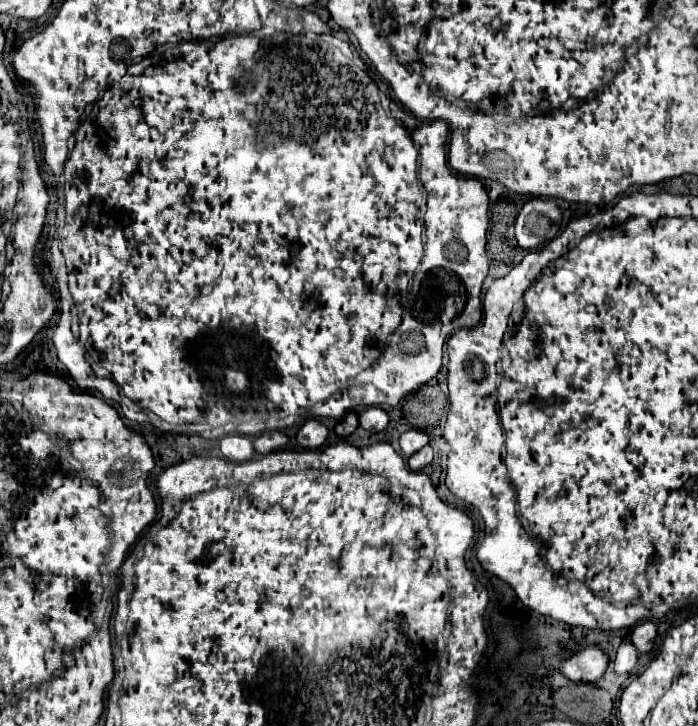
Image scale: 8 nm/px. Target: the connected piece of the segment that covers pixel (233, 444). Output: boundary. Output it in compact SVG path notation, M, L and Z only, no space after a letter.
M225 436L221 438L221 452L225 458L233 462L247 462L247 458L255 456L255 448L251 438L247 436Z

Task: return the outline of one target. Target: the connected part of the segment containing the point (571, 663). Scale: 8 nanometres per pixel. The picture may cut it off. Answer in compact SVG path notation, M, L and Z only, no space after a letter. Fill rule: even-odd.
M585 648L573 654L561 672L575 682L597 682L609 666L609 654L601 648Z

